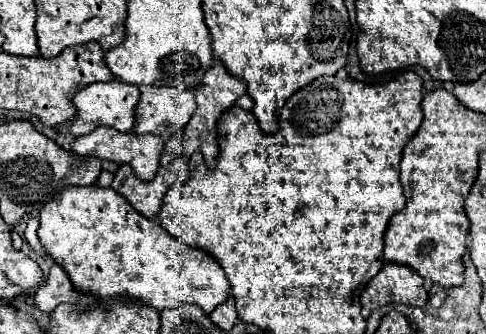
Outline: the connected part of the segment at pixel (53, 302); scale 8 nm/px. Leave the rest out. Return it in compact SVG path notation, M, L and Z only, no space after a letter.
M53 264L47 282L37 290L35 294L35 306L41 312L53 312L53 308L57 308L61 302L71 302L77 304L79 302L77 290L73 288L69 276L65 274L65 270L59 264Z

